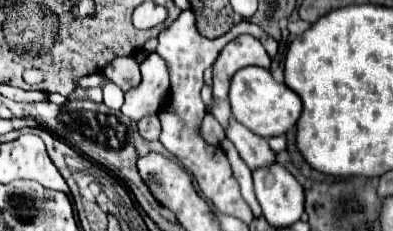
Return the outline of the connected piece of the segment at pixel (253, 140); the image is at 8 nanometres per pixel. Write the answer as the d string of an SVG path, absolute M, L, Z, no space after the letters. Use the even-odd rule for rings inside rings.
M234 118L230 120L230 128L226 130L226 138L236 146L240 158L246 162L246 166L254 172L260 166L272 166L274 164L274 152L270 150L266 138L252 134L248 128L238 124Z

